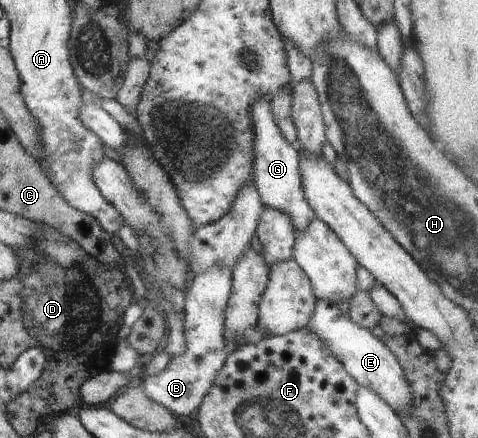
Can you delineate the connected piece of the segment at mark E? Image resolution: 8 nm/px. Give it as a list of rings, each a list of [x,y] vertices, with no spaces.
[[[317,299],[316,309],[312,314],[312,321],[308,323],[308,329],[328,345],[332,355],[344,365],[344,369],[357,381],[362,387],[372,389],[384,403],[397,413],[410,411],[412,405],[412,389],[398,359],[392,355],[392,352],[372,334],[369,329],[362,329],[359,325],[354,325],[350,316],[342,315],[339,305]]]

